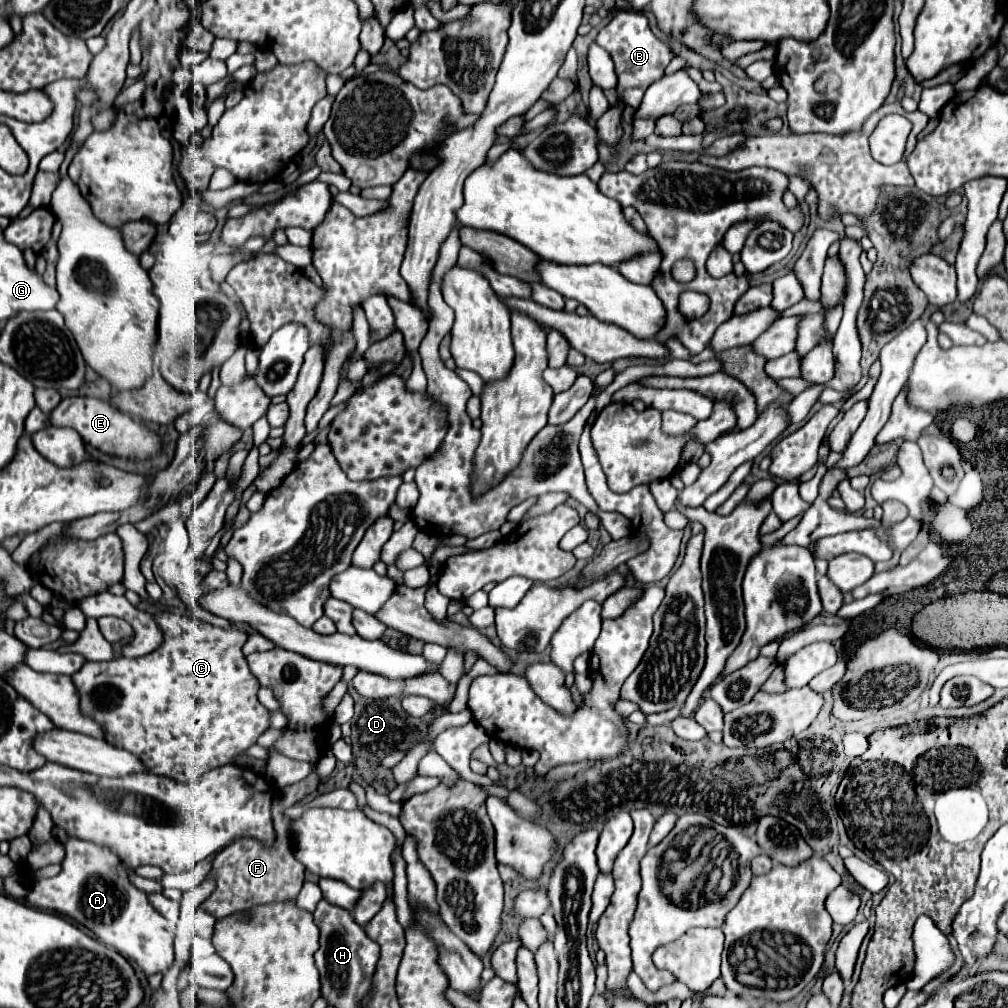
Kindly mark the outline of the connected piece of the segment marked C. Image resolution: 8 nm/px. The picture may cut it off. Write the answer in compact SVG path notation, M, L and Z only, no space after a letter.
M158 611L154 613L154 621L158 623L160 631L162 631L162 643L158 649L154 649L152 653L138 657L138 659L112 659L112 661L102 661L102 663L92 663L88 661L78 675L72 675L74 685L78 687L78 695L80 695L80 711L86 717L92 717L96 723L100 723L102 731L106 731L104 741L106 743L114 743L114 747L126 747L126 751L130 751L132 755L138 755L138 759L142 759L142 763L146 763L146 773L150 775L162 775L174 781L190 781L190 779L198 779L200 775L204 775L206 771L232 763L234 757L242 751L246 751L248 747L252 747L258 739L258 735L262 735L268 729L268 709L264 705L260 705L256 693L258 693L258 679L250 673L246 659L242 655L242 645L246 641L246 635L234 629L220 629L214 627L210 623L204 623L200 619L194 619L190 615L178 615L178 613L170 613L170 611Z

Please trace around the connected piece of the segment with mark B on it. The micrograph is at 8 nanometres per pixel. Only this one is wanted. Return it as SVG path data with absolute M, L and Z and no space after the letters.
M618 11L612 17L612 21L604 29L600 29L596 43L610 53L610 57L614 61L614 71L618 75L616 93L620 95L624 105L630 105L632 109L640 107L646 87L650 87L650 83L660 79L664 75L664 69L668 67L668 63L674 59L674 51L652 33L648 17L642 13Z

